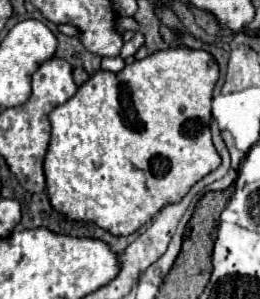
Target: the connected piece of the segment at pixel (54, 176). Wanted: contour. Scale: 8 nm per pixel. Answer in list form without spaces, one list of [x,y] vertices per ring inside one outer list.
[[[185,46],[181,48],[167,48],[167,50],[159,50],[153,52],[151,56],[143,58],[143,60],[135,60],[133,64],[125,66],[121,72],[113,74],[113,72],[105,72],[99,70],[97,74],[93,74],[79,90],[73,98],[69,98],[65,104],[57,106],[51,110],[49,114],[49,122],[51,122],[51,142],[45,154],[45,190],[49,196],[51,206],[61,212],[67,220],[83,220],[83,222],[95,222],[99,228],[111,232],[113,236],[129,236],[133,232],[137,232],[141,226],[145,226],[163,206],[167,204],[175,204],[179,202],[203,176],[207,176],[209,172],[213,172],[221,158],[211,142],[211,132],[209,132],[209,120],[211,120],[211,94],[215,88],[215,82],[219,78],[219,66],[215,62],[215,58],[205,52],[205,50],[189,50]]]

